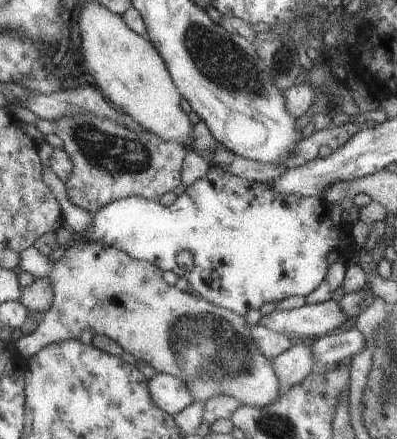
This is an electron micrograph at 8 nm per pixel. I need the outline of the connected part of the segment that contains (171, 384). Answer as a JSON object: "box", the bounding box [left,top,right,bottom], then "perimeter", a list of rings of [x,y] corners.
{"box":[149,372,193,414],"perimeter":[[[158,372],[150,379],[149,390],[155,404],[169,414],[177,414],[193,402],[191,389],[178,376]]]}

